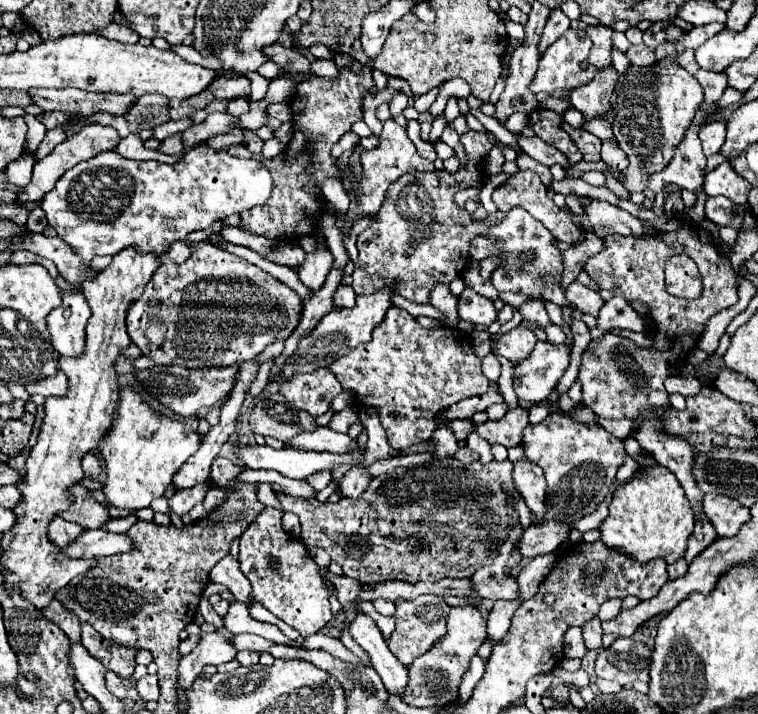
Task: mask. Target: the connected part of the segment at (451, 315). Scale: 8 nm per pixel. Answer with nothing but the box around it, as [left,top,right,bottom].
[429,284,457,328]

